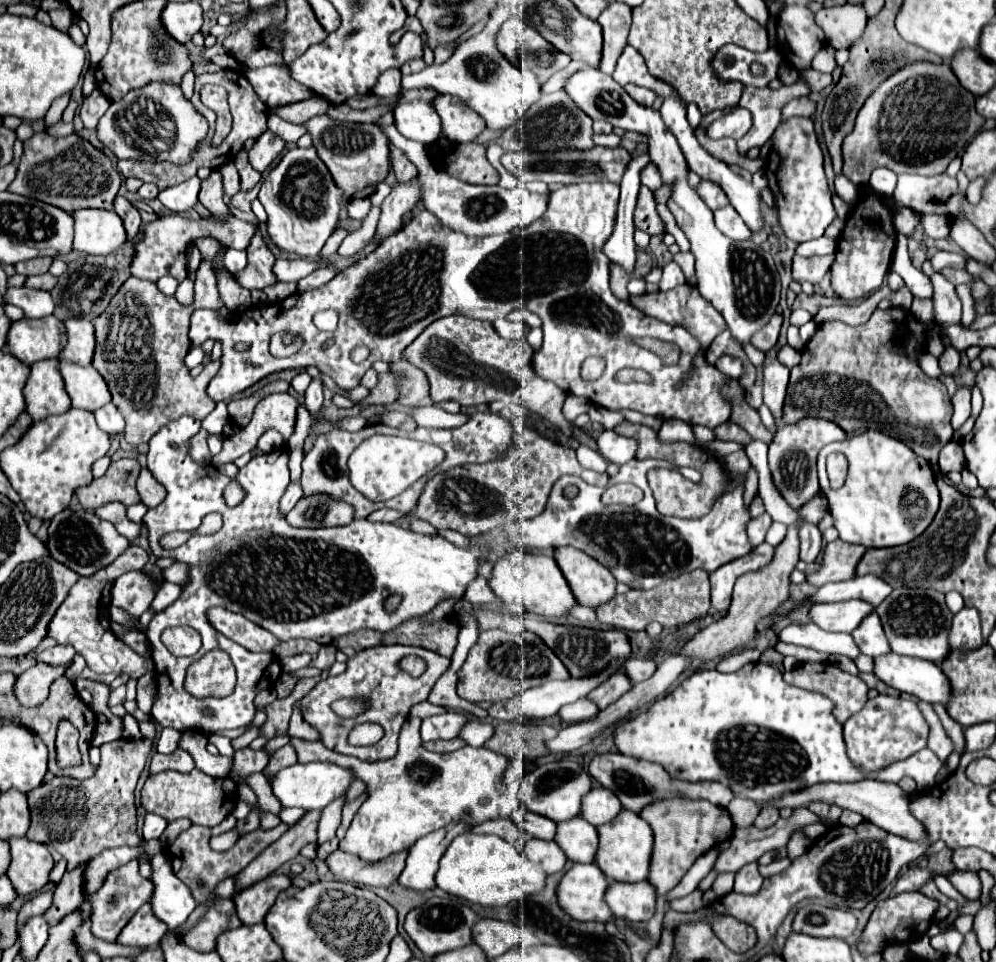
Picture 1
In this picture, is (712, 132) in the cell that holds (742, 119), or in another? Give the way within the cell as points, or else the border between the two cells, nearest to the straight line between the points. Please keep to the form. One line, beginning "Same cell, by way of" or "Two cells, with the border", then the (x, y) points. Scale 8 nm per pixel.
Same cell, by way of (727, 129)

